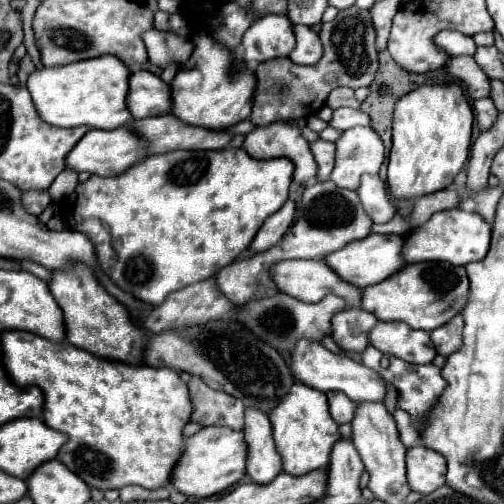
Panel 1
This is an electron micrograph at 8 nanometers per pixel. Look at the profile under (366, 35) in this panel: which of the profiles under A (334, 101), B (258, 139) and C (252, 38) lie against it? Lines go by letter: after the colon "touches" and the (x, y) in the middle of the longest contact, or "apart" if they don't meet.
A: touches (338, 87)
B: touches (272, 122)
C: touches (270, 59)

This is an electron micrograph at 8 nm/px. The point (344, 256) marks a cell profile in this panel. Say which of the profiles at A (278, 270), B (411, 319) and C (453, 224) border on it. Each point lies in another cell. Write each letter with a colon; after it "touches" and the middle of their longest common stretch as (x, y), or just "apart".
A: touches (341, 276)
B: touches (385, 278)
C: touches (401, 251)

